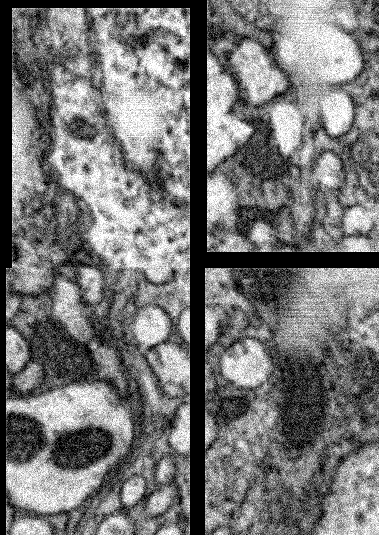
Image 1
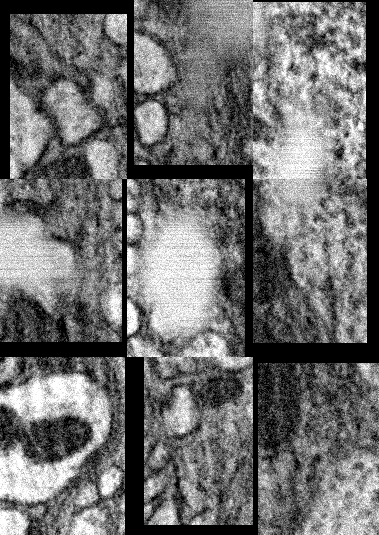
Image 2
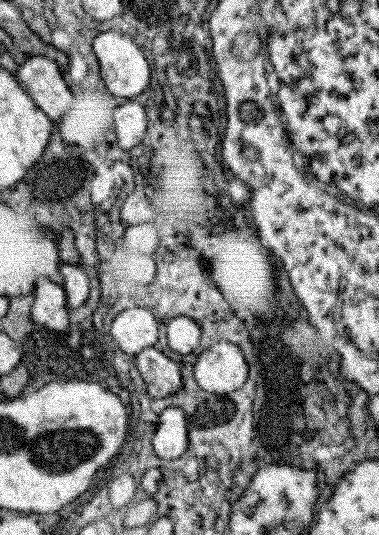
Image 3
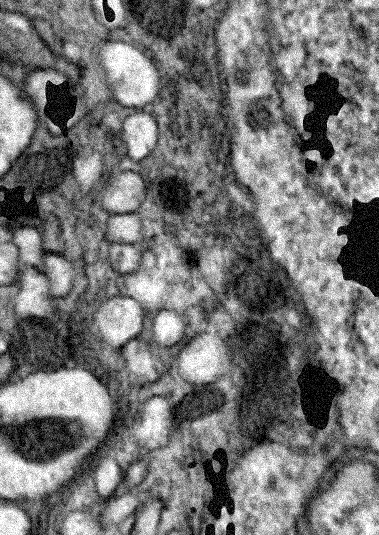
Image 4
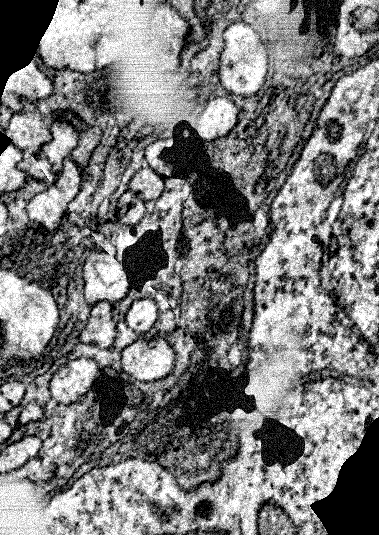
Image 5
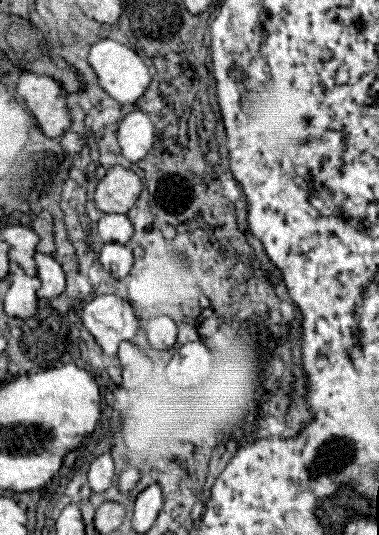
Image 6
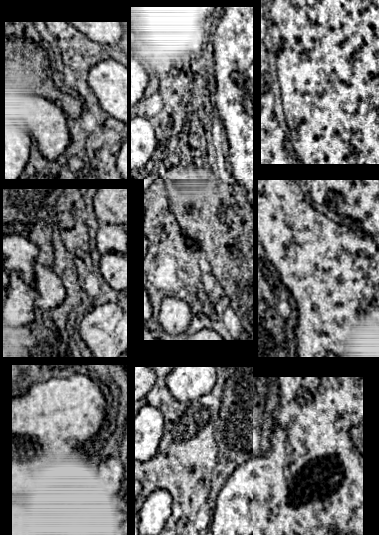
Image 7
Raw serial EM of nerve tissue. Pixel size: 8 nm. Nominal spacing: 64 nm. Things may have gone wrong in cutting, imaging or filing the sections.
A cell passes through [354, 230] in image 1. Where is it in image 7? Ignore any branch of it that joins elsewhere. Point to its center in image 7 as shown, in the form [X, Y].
[111, 238]

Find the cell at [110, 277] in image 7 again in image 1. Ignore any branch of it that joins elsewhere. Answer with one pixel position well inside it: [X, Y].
[159, 268]

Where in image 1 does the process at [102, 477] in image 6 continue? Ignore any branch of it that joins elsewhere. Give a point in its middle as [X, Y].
[134, 491]

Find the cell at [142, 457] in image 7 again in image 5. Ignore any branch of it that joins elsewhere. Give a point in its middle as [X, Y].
[72, 381]

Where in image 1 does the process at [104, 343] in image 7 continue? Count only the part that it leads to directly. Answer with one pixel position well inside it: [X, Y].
[153, 325]

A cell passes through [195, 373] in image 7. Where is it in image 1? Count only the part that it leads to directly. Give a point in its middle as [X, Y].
[249, 364]

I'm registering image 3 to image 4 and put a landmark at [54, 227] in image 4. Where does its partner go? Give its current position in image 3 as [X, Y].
[66, 238]

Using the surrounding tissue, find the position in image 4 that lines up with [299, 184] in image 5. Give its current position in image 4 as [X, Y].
[243, 139]

